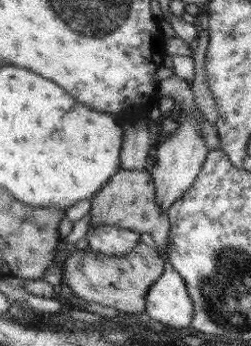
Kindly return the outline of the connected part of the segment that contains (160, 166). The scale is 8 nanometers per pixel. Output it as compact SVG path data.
M197 108L197 112L193 112L193 114L178 111L174 115L178 122L177 131L170 134L164 142L157 144L158 147L154 149L155 163L149 172L155 182L155 200L165 215L167 215L167 210L171 208L171 204L175 200L183 198L183 194L193 186L193 182L195 182L208 154L207 144L199 132L201 115L205 117L200 108Z

